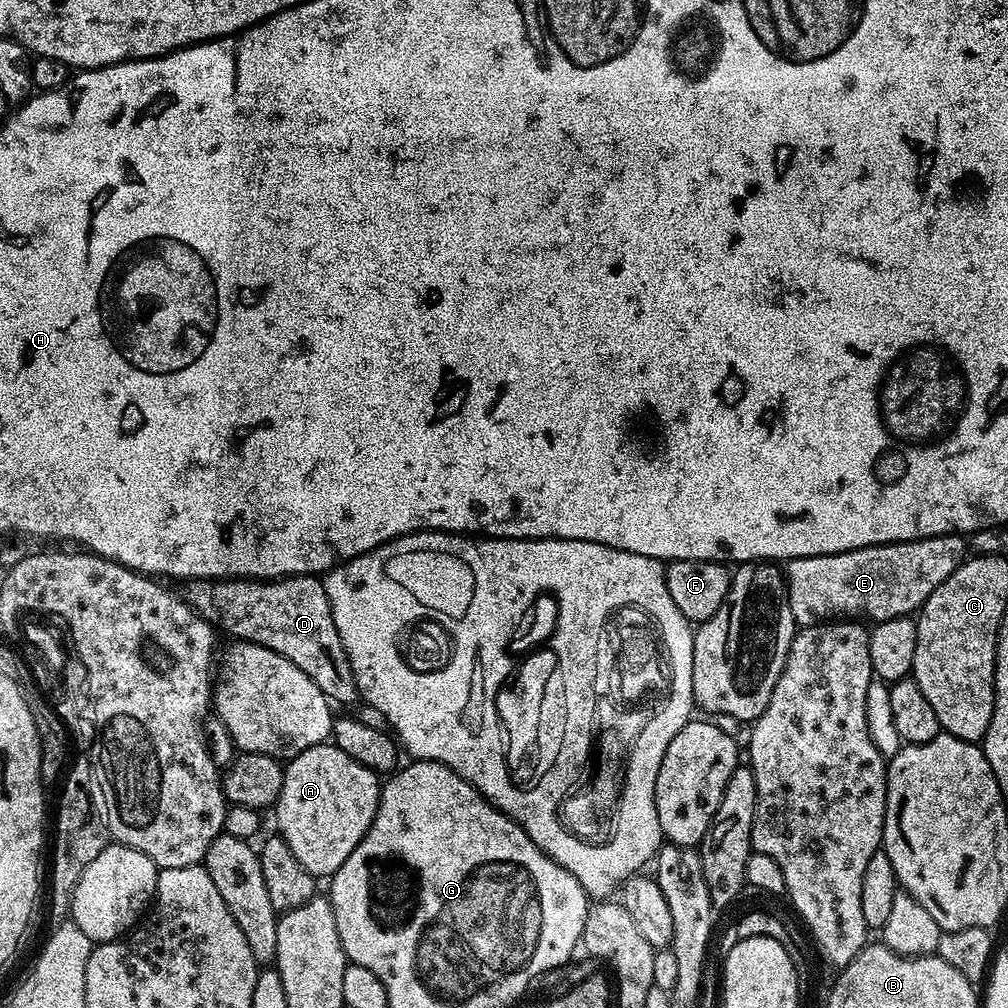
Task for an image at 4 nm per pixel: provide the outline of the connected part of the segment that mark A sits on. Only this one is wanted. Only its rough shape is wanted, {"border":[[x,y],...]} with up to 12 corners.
{"border":[[331,742],[284,768],[279,835],[331,877],[380,805],[377,773]]}

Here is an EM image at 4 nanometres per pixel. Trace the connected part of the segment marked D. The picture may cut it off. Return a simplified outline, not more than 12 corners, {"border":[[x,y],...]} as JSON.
{"border":[[315,575],[193,580],[191,604],[301,668],[333,705],[354,670]]}

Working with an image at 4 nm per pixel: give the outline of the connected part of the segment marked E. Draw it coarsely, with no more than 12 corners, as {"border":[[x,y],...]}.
{"border":[[926,536],[786,564],[797,625],[912,616],[966,559]]}

